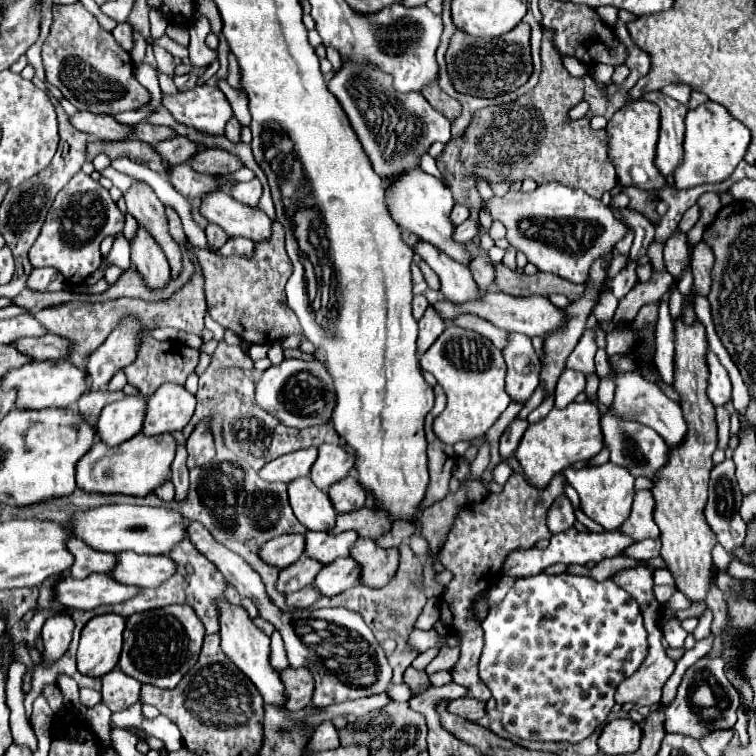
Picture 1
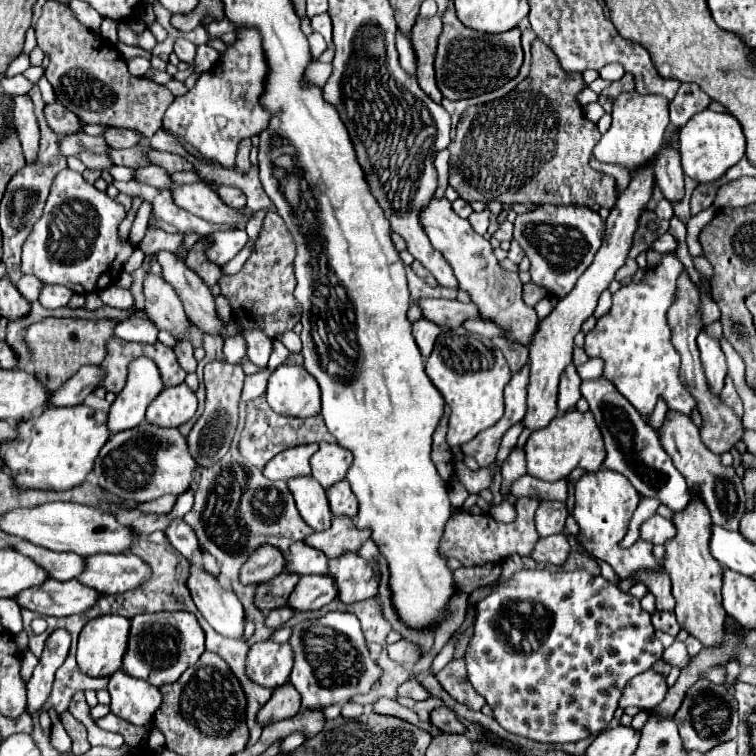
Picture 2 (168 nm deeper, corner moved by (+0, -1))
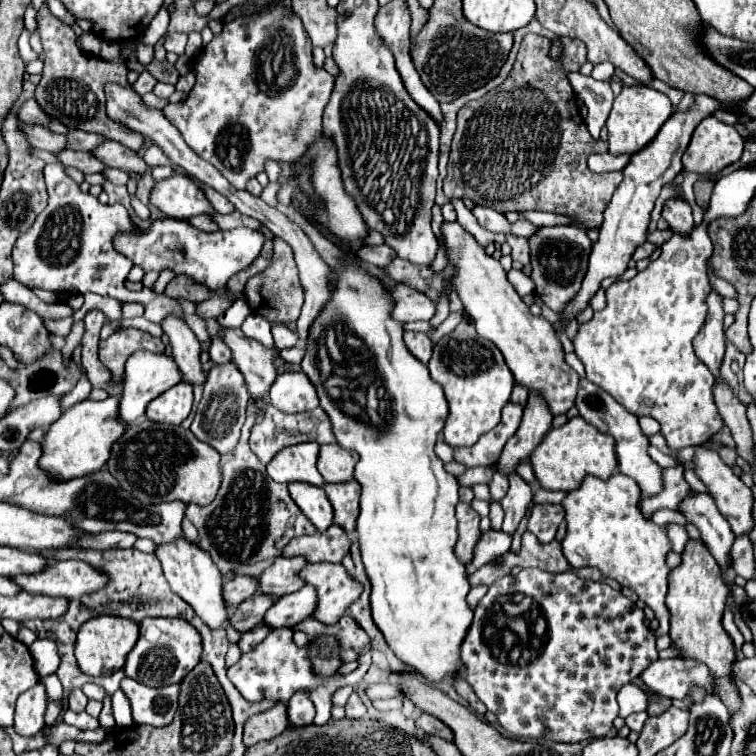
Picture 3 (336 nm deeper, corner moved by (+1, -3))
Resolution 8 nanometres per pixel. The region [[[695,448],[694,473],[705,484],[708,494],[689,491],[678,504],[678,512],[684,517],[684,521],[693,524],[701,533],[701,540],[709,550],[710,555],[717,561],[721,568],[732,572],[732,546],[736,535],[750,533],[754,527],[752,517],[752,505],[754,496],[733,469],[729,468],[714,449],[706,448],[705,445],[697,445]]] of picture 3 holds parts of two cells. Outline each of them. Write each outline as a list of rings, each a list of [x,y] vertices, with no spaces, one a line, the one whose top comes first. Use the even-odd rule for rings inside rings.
[[[697,445],[695,448],[695,464],[694,473],[697,478],[707,487],[708,496],[714,500],[714,506],[721,512],[721,515],[729,521],[733,532],[738,535],[742,533],[750,533],[754,527],[754,519],[752,517],[752,505],[754,505],[754,496],[751,489],[748,488],[738,476],[736,476],[733,469],[729,468],[717,454],[714,449],[706,448],[705,445]]]
[[[691,490],[680,500],[678,512],[686,523],[698,528],[701,540],[714,561],[731,573],[732,546],[736,534],[729,521],[714,506],[714,500],[708,494]]]

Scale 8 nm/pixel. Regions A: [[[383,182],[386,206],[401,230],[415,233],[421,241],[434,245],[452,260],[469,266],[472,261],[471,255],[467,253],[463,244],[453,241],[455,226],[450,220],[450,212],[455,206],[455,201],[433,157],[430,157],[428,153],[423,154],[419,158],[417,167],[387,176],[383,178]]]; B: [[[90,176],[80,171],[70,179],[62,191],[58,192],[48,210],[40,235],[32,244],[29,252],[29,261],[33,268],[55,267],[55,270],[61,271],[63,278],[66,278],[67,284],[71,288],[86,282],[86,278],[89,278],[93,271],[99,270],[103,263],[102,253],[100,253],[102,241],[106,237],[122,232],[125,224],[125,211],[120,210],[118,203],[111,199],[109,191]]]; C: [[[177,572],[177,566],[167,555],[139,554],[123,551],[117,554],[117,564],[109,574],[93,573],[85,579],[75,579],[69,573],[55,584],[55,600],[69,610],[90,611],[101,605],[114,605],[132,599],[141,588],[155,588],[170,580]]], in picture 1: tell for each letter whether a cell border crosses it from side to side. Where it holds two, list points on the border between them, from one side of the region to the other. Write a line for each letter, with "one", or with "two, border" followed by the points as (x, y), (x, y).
A: two, border (418, 165), (429, 174), (442, 180)
B: one
C: two, border (108, 574), (118, 582), (135, 585), (139, 589)

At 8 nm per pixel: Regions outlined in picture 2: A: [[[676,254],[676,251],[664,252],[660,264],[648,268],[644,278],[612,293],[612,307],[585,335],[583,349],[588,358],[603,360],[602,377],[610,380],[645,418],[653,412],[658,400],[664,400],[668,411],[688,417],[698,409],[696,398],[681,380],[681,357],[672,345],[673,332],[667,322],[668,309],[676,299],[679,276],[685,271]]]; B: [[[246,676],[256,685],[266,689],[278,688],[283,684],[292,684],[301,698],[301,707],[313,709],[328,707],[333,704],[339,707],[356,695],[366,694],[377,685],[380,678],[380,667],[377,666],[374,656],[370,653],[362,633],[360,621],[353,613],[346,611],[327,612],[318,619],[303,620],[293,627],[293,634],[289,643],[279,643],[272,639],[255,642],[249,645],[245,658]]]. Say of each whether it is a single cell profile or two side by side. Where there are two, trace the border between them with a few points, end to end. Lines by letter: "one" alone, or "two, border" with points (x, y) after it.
A: one
B: two, border (289, 643), (294, 653), (293, 665), (288, 676), (289, 682)

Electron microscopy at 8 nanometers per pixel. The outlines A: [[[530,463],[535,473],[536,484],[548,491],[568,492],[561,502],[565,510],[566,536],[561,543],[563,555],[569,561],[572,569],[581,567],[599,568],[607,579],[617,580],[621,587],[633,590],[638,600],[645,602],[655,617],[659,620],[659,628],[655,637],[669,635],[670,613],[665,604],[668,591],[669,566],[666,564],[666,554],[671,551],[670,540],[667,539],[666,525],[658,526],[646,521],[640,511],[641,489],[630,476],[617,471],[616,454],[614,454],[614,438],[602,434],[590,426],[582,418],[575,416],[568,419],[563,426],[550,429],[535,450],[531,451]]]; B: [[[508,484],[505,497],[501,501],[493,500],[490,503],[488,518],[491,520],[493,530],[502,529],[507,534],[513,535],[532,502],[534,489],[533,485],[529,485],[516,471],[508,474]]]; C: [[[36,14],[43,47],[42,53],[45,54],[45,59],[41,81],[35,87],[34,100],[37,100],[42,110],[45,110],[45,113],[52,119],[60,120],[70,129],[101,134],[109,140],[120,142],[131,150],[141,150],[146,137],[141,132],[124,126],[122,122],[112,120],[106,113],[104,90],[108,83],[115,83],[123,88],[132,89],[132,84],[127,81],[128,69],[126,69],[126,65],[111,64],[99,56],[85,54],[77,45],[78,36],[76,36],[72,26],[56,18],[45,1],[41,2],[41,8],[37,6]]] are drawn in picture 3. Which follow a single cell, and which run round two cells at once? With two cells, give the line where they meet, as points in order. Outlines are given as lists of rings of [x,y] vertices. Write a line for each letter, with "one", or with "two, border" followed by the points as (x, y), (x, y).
A: two, border (616, 471), (606, 479), (588, 474), (575, 489), (568, 492)
B: two, border (500, 501), (504, 511), (504, 518), (501, 523), (502, 529)
C: one

